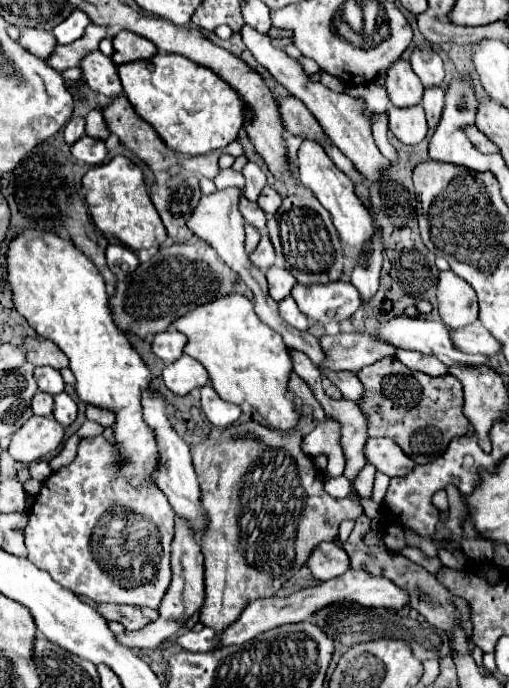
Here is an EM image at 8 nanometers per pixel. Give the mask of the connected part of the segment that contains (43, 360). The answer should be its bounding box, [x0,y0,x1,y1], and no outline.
[26,339,68,369]

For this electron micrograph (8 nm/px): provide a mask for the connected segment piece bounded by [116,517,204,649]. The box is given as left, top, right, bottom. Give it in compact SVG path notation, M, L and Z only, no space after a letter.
M176 517L176 525L174 525L174 541L172 541L172 583L160 603L160 619L156 619L154 623L146 625L140 631L124 631L116 635L116 641L126 645L128 649L154 649L156 645L160 645L162 641L174 637L178 633L178 629L184 627L186 619L192 617L204 601L204 557L202 551L196 543L196 533L192 531L192 525L188 521L184 521L182 517Z

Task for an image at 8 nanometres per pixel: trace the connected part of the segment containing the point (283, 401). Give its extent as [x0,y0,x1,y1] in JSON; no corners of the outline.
[172,293,300,431]

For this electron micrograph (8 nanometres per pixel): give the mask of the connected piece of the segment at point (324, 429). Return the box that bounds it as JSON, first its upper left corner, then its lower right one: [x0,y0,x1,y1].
[301,419,344,477]

